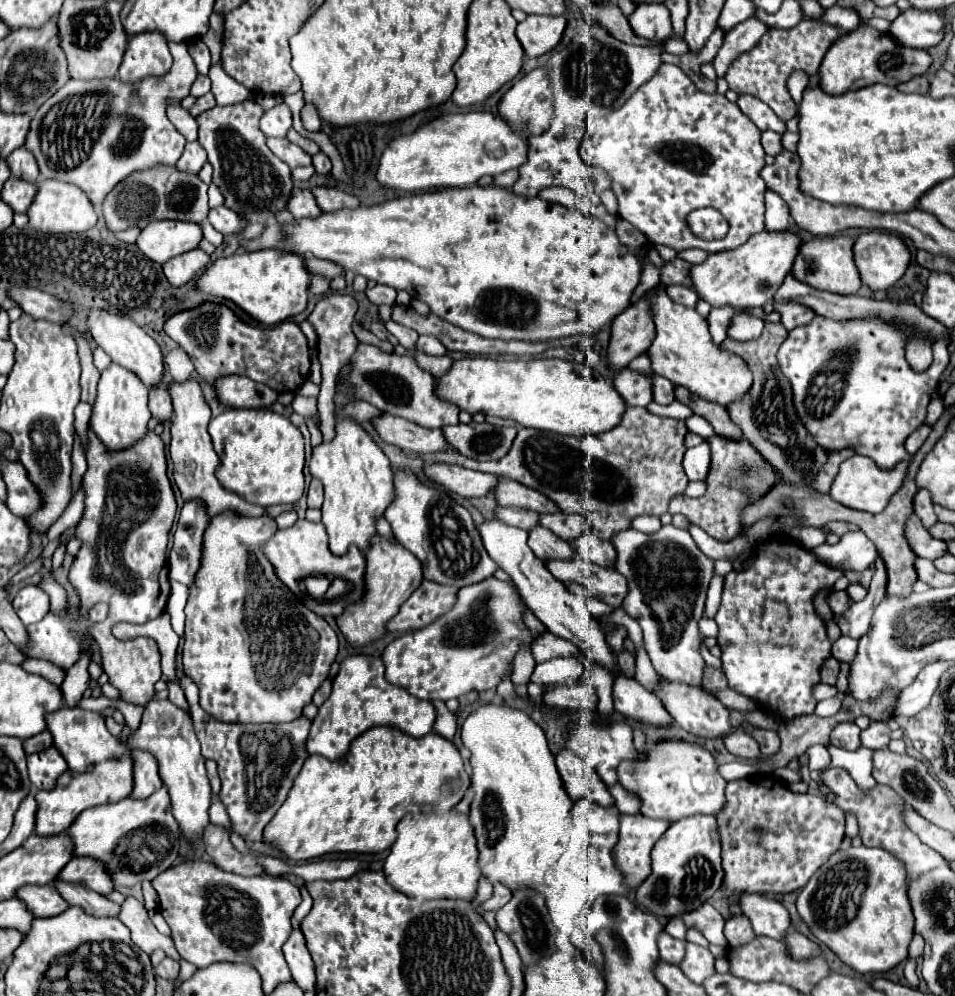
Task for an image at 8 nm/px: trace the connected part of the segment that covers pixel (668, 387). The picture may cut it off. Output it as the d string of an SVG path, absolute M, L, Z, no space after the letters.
M663 376L653 378L653 400L657 404L671 404L675 400L675 384Z

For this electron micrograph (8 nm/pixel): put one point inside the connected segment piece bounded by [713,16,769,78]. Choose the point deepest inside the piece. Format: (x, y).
(744, 36)

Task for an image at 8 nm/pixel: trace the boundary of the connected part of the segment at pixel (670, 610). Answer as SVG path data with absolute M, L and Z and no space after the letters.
M673 524L661 526L655 534L643 534L633 528L613 536L617 548L615 570L629 582L629 594L623 608L637 618L643 628L645 650L659 676L667 680L701 686L705 660L699 652L701 634L697 622L705 612L705 596L713 576L713 560L709 560L693 542L687 530Z

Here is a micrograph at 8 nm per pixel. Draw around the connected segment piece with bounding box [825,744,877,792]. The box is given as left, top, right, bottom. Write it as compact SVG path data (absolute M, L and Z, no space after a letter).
M831 744L825 746L831 754L831 766L841 766L845 770L849 770L849 774L853 776L853 780L857 782L857 786L863 790L863 792L869 792L877 786L875 778L871 776L871 758L873 758L873 752L867 750L867 748L859 748L857 752L845 752L845 750L839 750Z

